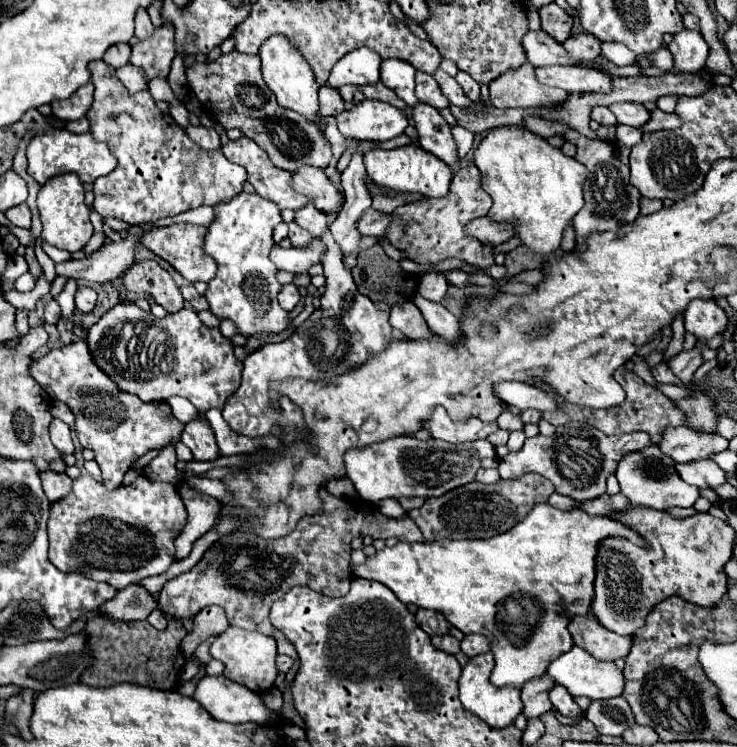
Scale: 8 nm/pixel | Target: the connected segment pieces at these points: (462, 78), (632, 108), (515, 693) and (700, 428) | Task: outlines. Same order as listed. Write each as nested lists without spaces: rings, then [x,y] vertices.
[[[459,72],[459,74],[455,76],[455,80],[461,84],[461,88],[465,90],[465,94],[467,94],[471,100],[479,100],[479,84],[477,84],[471,76],[467,76],[465,72]]]
[[[617,102],[611,104],[609,110],[615,114],[619,124],[627,124],[627,126],[643,126],[649,120],[649,112],[645,110],[643,104],[635,104],[635,102]]]
[[[491,652],[471,658],[469,664],[463,668],[461,678],[459,678],[459,692],[461,692],[459,700],[461,700],[465,710],[479,716],[489,726],[503,728],[503,726],[511,726],[515,722],[517,714],[521,712],[521,698],[519,698],[519,688],[513,688],[513,686],[497,688],[489,682],[489,674],[491,674],[493,666],[495,666],[495,660],[493,660]]]
[[[691,392],[689,398],[679,400],[677,406],[687,414],[689,428],[697,432],[715,432],[717,414],[713,410],[713,402],[707,396],[699,392]]]

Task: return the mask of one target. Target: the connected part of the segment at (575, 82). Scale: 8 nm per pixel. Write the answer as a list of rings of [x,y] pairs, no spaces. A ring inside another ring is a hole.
[[[541,66],[535,68],[537,80],[545,86],[557,86],[571,92],[607,94],[613,86],[611,74],[595,66]]]

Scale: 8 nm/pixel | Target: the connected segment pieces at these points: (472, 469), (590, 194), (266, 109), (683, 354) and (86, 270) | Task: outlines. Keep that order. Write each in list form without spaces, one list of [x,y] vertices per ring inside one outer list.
[[[397,436],[371,446],[351,448],[343,456],[343,462],[345,476],[355,484],[359,496],[369,502],[381,502],[385,498],[401,496],[441,496],[447,490],[469,484],[479,470],[479,460],[485,456],[495,456],[495,446],[489,440],[449,444],[433,438],[415,440],[409,436]]]
[[[567,130],[565,140],[577,146],[575,158],[587,168],[587,182],[583,186],[583,190],[585,190],[585,206],[573,220],[577,250],[583,252],[587,248],[587,236],[591,232],[607,232],[607,230],[619,232],[619,228],[623,224],[635,222],[635,218],[639,216],[641,194],[639,194],[639,190],[635,190],[635,186],[631,186],[631,182],[629,182],[629,166],[625,166],[617,158],[615,148],[613,148],[611,142],[585,138],[577,130]]]
[[[231,50],[209,64],[191,64],[185,74],[189,88],[203,104],[205,112],[213,116],[215,122],[219,120],[225,130],[237,128],[243,136],[255,140],[257,146],[267,152],[269,160],[277,168],[295,172],[301,166],[315,166],[325,170],[333,160],[331,144],[325,140],[321,130],[311,120],[303,118],[301,114],[295,114],[293,110],[281,108],[275,102],[275,94],[261,78],[261,62],[257,54],[243,54]]]
[[[693,348],[693,350],[681,350],[677,356],[673,356],[673,358],[669,358],[667,360],[667,366],[685,382],[685,384],[689,384],[691,382],[691,378],[693,378],[693,374],[695,374],[695,370],[703,364],[703,356],[701,356],[701,348]]]
[[[137,230],[139,234],[129,234],[127,238],[119,238],[101,246],[87,258],[67,260],[55,266],[59,276],[67,276],[73,280],[89,280],[89,282],[111,282],[127,270],[127,266],[135,260],[135,246],[141,244],[141,238],[147,230]]]

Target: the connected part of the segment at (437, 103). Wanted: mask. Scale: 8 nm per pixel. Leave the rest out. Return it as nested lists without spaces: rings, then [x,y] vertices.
[[[417,72],[417,88],[415,88],[415,94],[419,98],[419,102],[423,104],[429,104],[433,108],[447,108],[449,102],[447,98],[443,96],[443,92],[439,90],[439,84],[433,80],[433,74],[427,74],[427,72]]]

